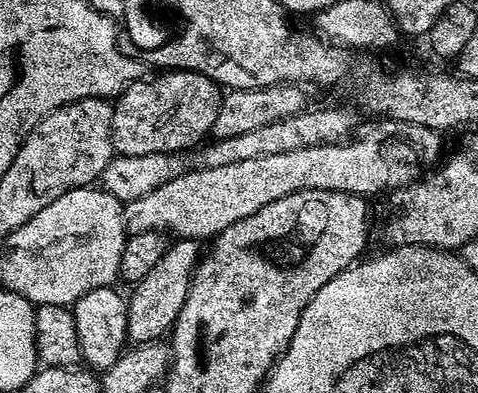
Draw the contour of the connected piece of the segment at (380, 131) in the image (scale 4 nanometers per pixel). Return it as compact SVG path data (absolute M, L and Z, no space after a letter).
M385 119L384 124L376 124L369 132L361 136L353 135L351 138L341 139L335 144L315 144L286 150L280 154L266 154L256 158L246 158L242 162L230 162L226 166L213 168L197 168L146 194L137 200L129 200L123 205L122 211L127 227L132 232L163 232L176 238L199 239L200 236L215 237L226 226L257 212L262 206L272 200L282 198L303 188L310 190L330 190L331 192L352 192L356 196L372 198L375 192L383 188L399 185L400 180L400 144L404 152L412 160L420 164L435 165L441 159L440 140L441 133L434 132L426 126L418 126L401 120Z

